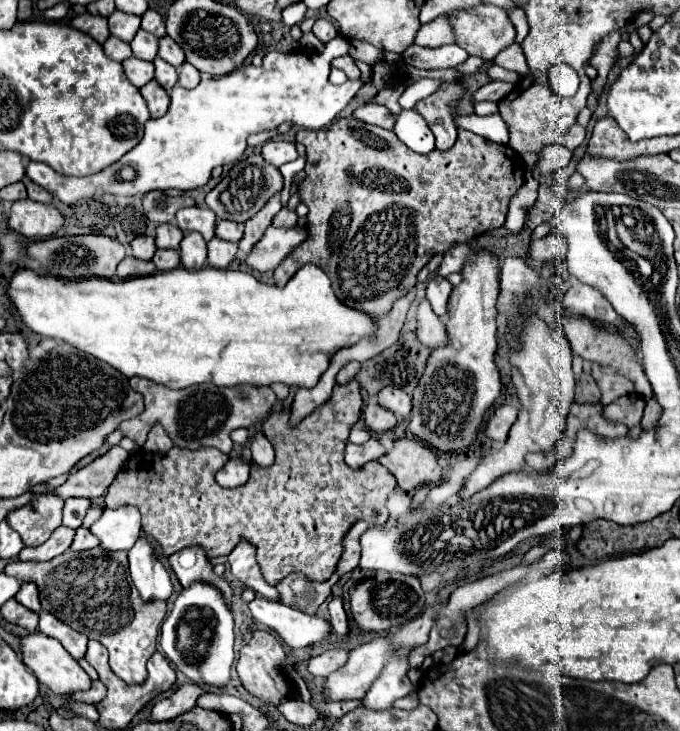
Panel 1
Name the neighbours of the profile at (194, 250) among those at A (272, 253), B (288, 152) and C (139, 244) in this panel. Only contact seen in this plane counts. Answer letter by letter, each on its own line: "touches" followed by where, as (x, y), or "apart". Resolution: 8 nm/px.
A: apart
B: apart
C: apart

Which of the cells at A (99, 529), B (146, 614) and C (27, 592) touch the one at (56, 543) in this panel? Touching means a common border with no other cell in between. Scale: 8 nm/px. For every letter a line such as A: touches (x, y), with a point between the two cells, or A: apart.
A: apart
B: touches (42, 560)
C: apart

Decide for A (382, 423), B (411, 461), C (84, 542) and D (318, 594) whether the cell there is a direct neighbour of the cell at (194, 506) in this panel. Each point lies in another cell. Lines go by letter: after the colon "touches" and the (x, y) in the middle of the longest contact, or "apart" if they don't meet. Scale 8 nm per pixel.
A: touches (362, 408)
B: touches (388, 471)
C: apart
D: touches (305, 576)

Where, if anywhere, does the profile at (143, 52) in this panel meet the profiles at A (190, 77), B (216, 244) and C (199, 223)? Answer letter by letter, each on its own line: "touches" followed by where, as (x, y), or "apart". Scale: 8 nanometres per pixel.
A: apart
B: apart
C: apart

